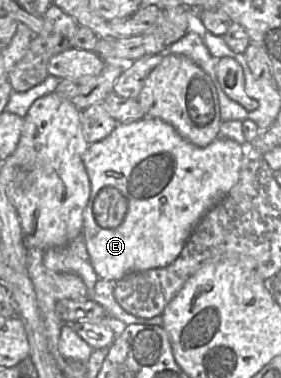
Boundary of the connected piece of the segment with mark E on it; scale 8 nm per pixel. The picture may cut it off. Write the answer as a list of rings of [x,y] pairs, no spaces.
[[[144,117],[140,120],[118,124],[106,138],[89,145],[82,160],[90,180],[90,197],[83,211],[82,238],[90,262],[98,277],[115,283],[134,273],[166,267],[179,256],[186,241],[204,214],[223,200],[237,184],[241,167],[246,160],[246,145],[219,136],[209,145],[198,147],[180,136],[171,124],[158,118]]]

